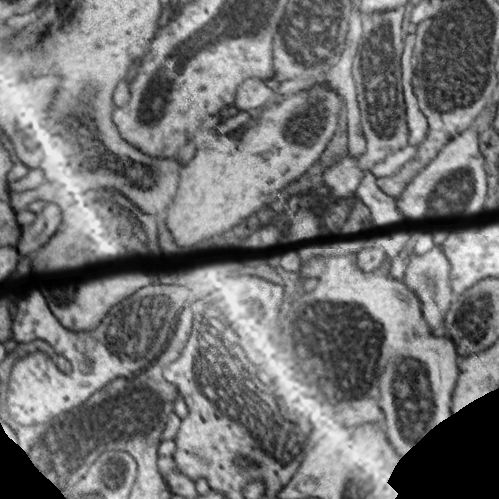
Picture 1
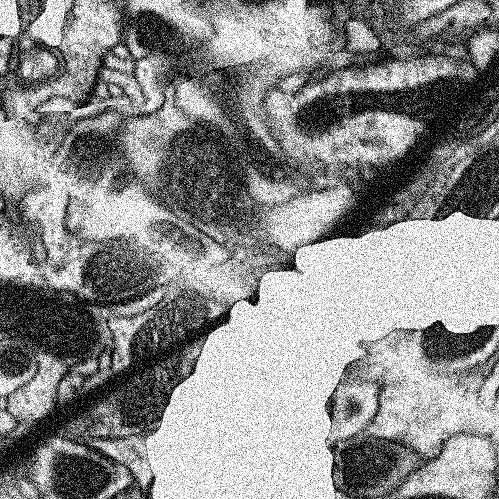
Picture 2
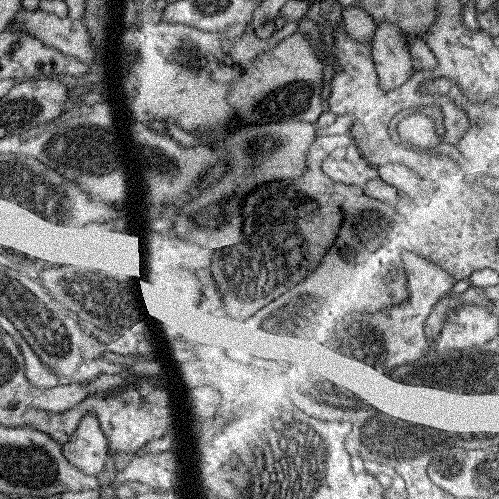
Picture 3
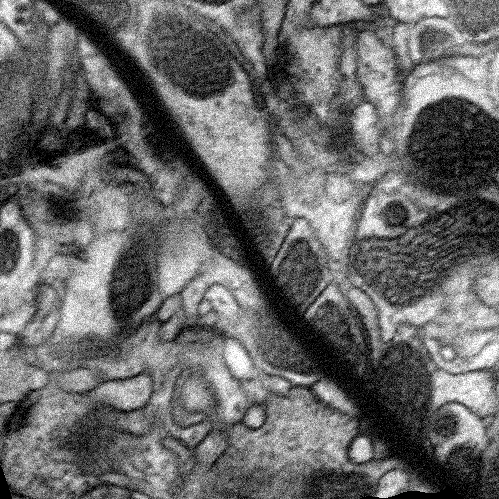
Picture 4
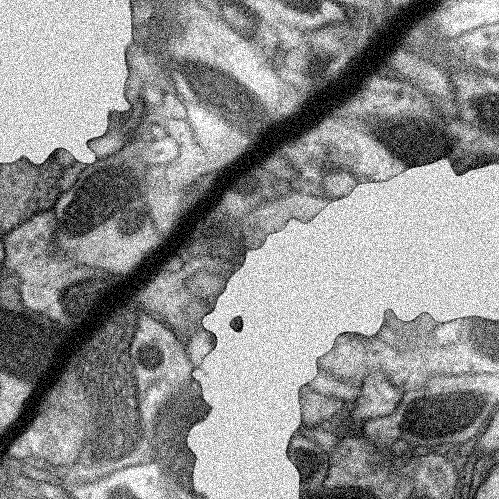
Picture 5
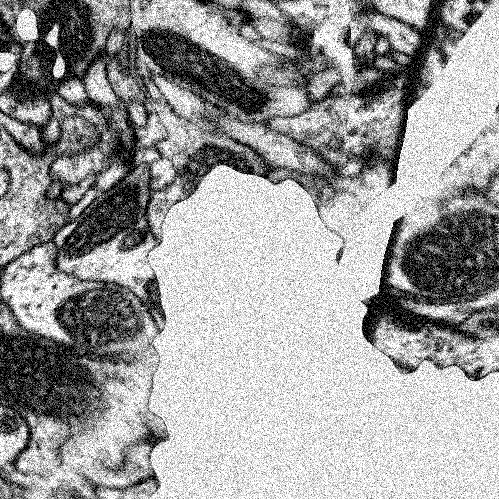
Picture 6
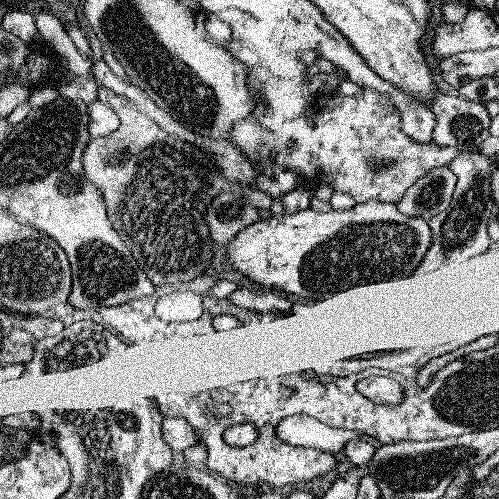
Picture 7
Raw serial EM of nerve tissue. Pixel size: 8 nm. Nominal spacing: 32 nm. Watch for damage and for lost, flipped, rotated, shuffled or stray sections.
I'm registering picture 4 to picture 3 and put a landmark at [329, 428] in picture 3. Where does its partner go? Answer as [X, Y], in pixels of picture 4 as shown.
[385, 316]

